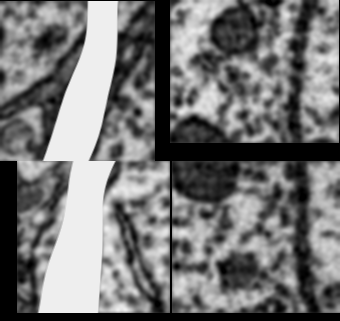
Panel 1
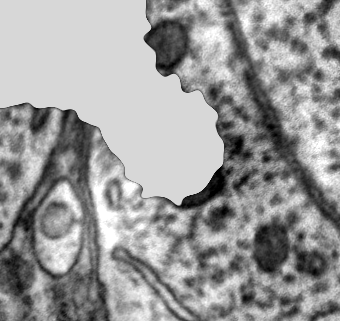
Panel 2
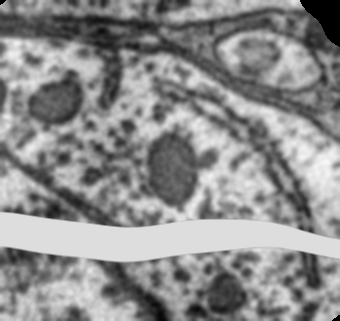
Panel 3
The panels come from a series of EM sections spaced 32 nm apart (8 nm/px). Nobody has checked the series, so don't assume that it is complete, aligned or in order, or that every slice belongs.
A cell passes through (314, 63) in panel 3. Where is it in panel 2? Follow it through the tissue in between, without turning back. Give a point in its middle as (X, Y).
(58, 227)

